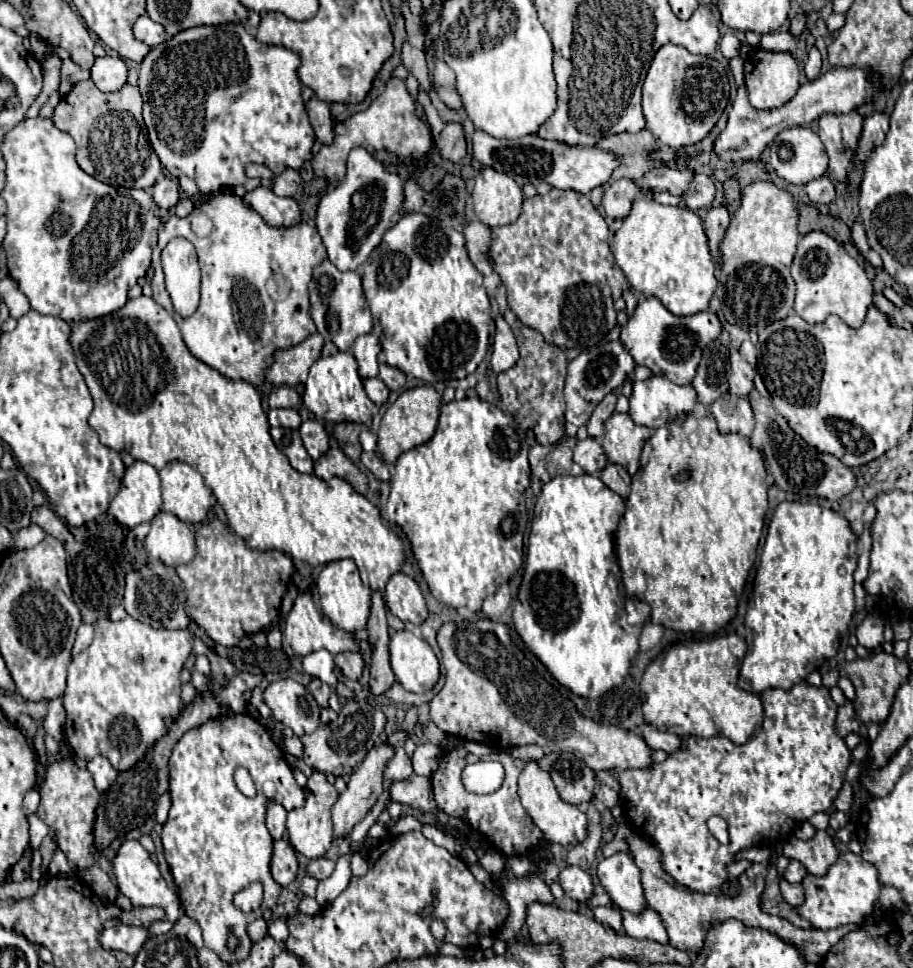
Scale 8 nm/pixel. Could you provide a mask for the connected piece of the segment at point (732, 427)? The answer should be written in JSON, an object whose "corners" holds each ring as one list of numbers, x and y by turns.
{"corners":[[724,394,720,396,712,406,710,414,718,422,718,430,722,434,742,434,750,438,754,430,754,414,750,408,750,402,744,398,736,398,734,394]]}

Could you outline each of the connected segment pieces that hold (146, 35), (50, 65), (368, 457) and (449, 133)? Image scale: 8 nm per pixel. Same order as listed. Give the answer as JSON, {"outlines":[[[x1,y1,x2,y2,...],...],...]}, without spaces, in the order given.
{"outlines":[[[144,14,144,16,140,16,140,18,136,20,136,24,134,24,134,36,136,36,140,42,148,44,150,48,154,48,154,46,158,46,158,44,162,44,162,42,166,40,164,28,162,28,158,22,150,20,148,14]],[[48,58,46,62,42,62,44,88,42,88,42,94,36,98,36,102,30,106,26,118,38,116,38,110,40,110,40,106,46,102,46,98,50,96,50,92,56,92,56,90,58,90,58,82,60,82,60,64,62,64,60,58]],[[362,452,362,464,378,478,378,480,390,480,390,472,384,464,384,460,376,452]],[[454,122,446,124,442,134,438,136,436,148,442,154,442,158,446,158,450,162,460,162,468,152,464,128,460,124,454,124]]]}

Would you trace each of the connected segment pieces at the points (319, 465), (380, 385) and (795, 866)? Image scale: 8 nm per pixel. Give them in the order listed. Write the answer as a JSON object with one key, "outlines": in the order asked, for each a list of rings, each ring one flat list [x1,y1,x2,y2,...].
{"outlines":[[[330,448,328,454,324,454,324,458,320,458,314,464,314,474,322,480,330,480,334,476,344,478,346,482,350,482,354,486,354,490,358,494,366,494,366,488,368,488,366,476,352,464,350,458,346,458,346,454,340,448]],[[366,378,364,380,364,388,366,388,366,394,368,398,374,402,374,404,384,404,388,400,388,394,390,390,386,388,386,384,380,380,380,378]],[[790,860,790,866,786,868,784,878,786,878,788,882,802,882,804,874,806,874,806,868,804,868,798,860]]]}

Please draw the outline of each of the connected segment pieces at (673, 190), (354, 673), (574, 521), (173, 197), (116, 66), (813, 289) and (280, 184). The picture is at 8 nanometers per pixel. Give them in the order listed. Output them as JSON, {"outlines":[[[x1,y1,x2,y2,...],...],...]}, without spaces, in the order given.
{"outlines":[[[660,166,660,168,654,168,650,170,644,180,642,180,642,186,644,188,650,188,652,192,658,192,658,190,668,190,670,194,674,196,682,196,690,182,694,178,694,170,692,168,670,168,670,166]],[[340,652,336,656,336,666,352,680,358,680,364,670,364,660,360,652]],[[540,463,532,469,532,479,548,484,542,492,533,490,534,496,540,496,512,622,528,650,562,686,592,700,620,686,628,676,650,606,626,596,614,554,614,532,624,514,624,500,598,476,552,478,539,473]],[[160,176,156,184,152,186,152,198,162,210,170,210,178,204,178,180,172,180,168,176]],[[104,56,96,58,92,66,92,80,102,92,116,92,126,84,128,68,120,58]],[[814,230,800,238,798,252,792,262,792,276,796,280,794,310,810,324,824,322,830,314,840,316,848,326,860,328,868,306,872,306,872,282,860,264,828,234]],[[288,168,280,176,276,176,272,190,276,196,294,196,300,184,302,184,300,174,294,168]]]}

